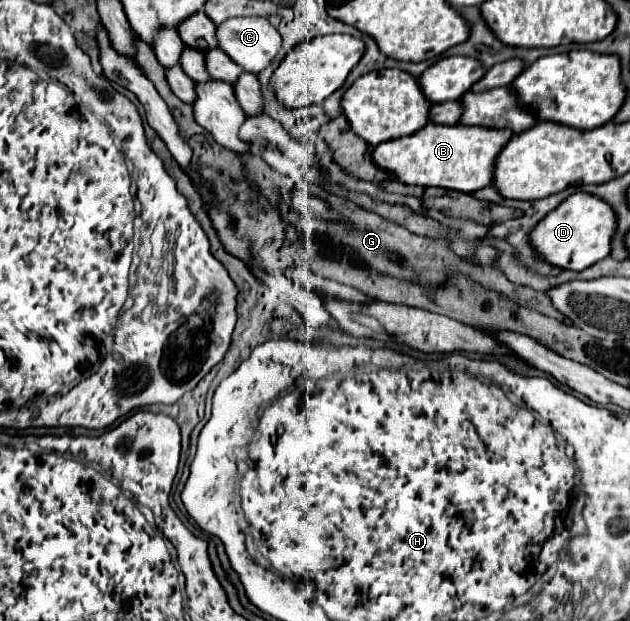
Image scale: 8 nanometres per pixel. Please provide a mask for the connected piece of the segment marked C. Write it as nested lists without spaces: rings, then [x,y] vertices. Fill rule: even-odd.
[[[263,17],[227,19],[225,23],[217,25],[217,41],[219,41],[221,51],[225,51],[239,67],[243,67],[245,71],[249,71],[253,75],[259,75],[265,67],[269,67],[273,63],[273,59],[277,57],[281,43],[283,43],[279,31]]]

